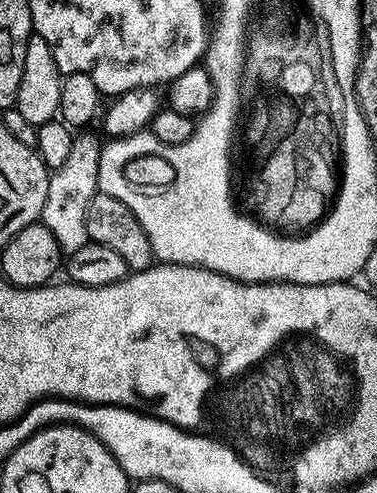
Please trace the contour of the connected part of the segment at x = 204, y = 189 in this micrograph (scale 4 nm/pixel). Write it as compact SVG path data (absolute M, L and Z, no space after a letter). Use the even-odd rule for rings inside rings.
M141 132L139 134L131 135L127 138L124 136L117 137L112 140L112 143L105 145L100 152L100 163L98 164L98 180L96 185L99 193L105 194L106 196L114 196L114 200L122 200L122 204L126 204L126 208L130 208L130 212L134 212L134 216L138 216L138 224L142 224L142 228L146 232L146 236L150 236L150 244L152 245L152 253L161 263L164 264L175 264L177 266L202 266L205 270L215 270L218 274L224 274L227 278L234 278L237 282L262 282L262 264L266 261L266 239L270 236L262 234L260 230L256 230L252 224L240 220L238 216L232 214L232 210L228 208L228 202L226 202L226 178L224 178L224 144L218 144L218 140L222 142L222 136L218 134L204 134L204 142L196 142L196 146L192 146L192 142L189 142L185 137L188 146L184 146L184 150L171 150L169 143L154 141L151 133ZM144 154L153 154L158 156L162 160L166 160L174 168L176 175L174 180L168 183L167 186L163 187L159 191L160 198L155 198L155 193L152 192L141 192L137 187L129 184L124 175L124 169L126 164L131 162L133 158L140 158Z

